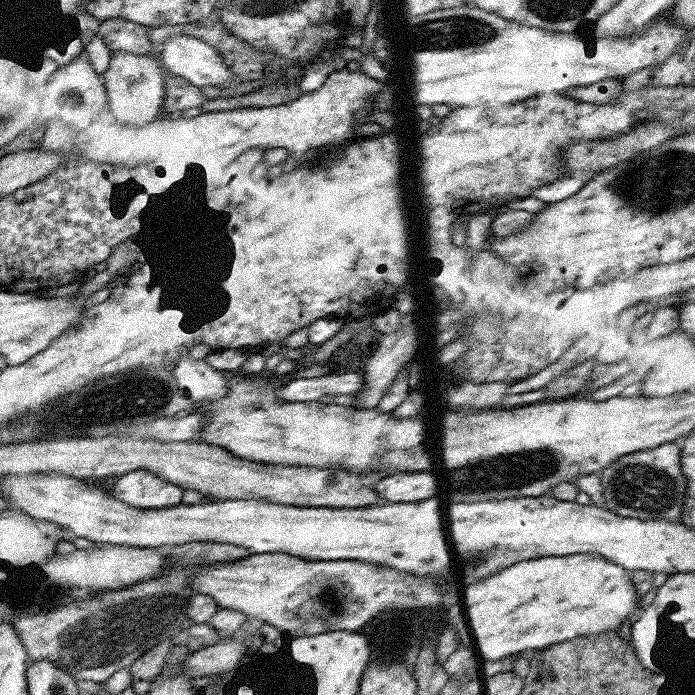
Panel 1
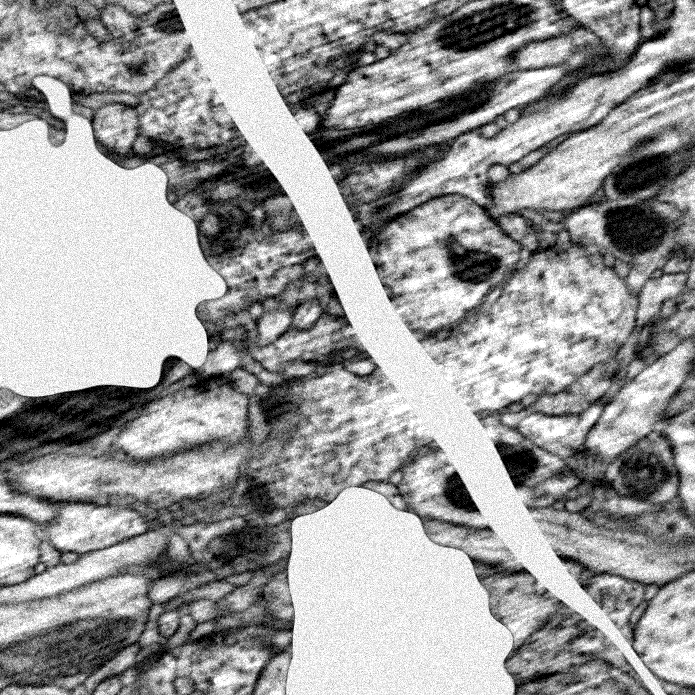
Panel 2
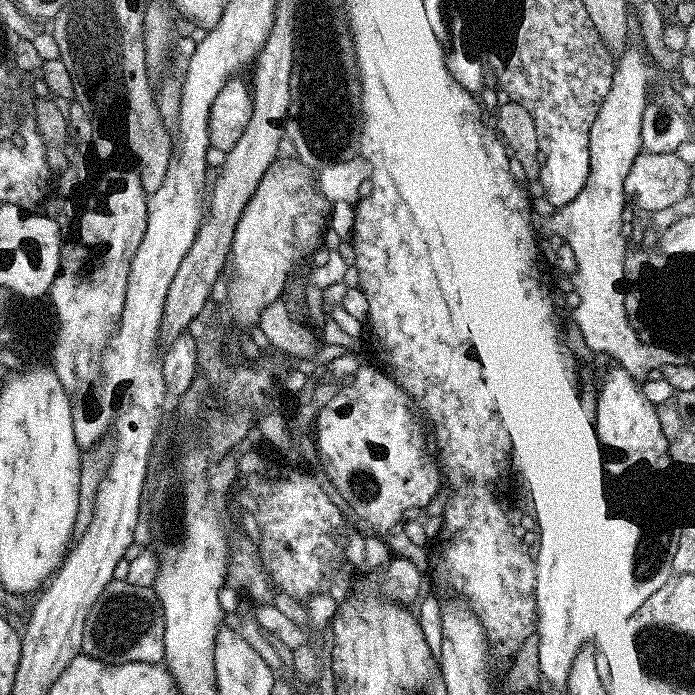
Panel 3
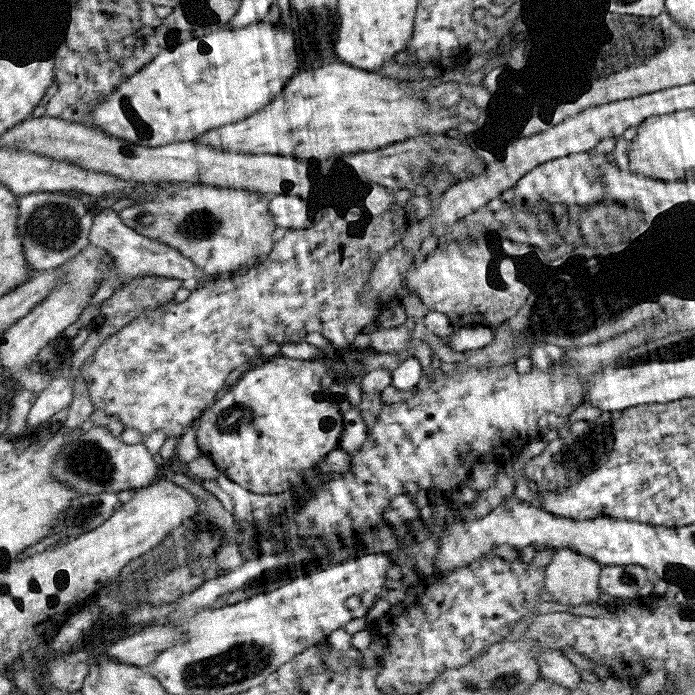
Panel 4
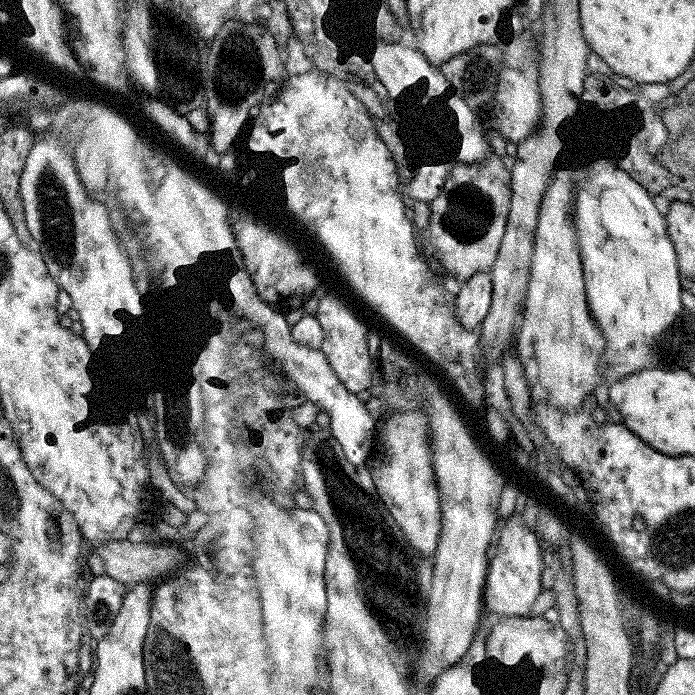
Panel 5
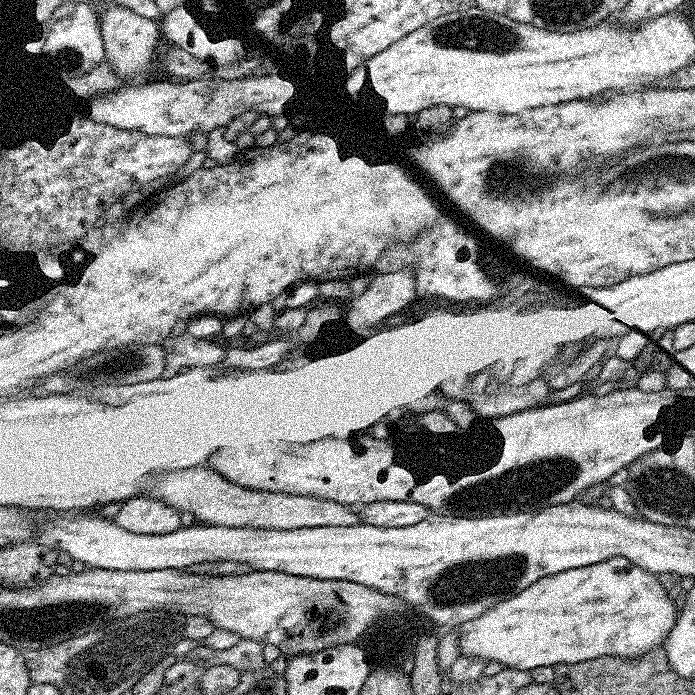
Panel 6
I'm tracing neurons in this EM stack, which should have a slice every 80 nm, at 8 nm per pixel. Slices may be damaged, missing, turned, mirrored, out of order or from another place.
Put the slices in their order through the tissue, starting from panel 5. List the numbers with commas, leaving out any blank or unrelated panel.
5, 2, 4, 3, 1, 6

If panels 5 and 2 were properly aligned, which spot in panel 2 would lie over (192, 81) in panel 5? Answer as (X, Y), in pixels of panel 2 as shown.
(634, 185)

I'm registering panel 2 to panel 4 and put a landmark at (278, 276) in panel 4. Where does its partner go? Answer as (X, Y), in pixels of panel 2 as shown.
(396, 434)

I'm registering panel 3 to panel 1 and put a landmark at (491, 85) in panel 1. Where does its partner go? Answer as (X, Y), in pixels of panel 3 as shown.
(550, 582)

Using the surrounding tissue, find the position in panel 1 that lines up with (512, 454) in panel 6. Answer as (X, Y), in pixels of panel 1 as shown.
(476, 444)

